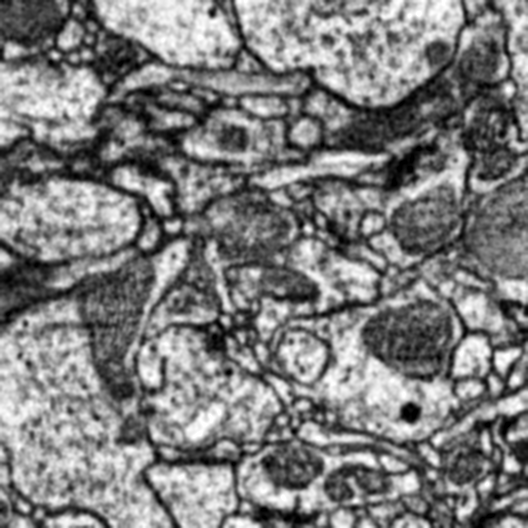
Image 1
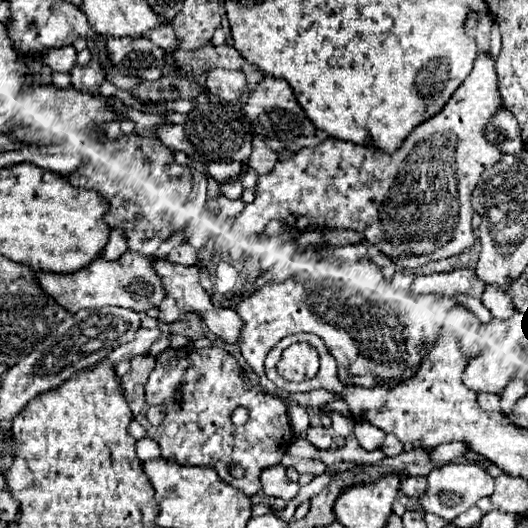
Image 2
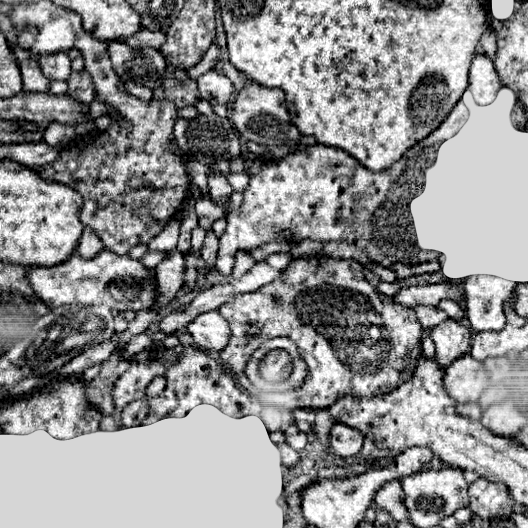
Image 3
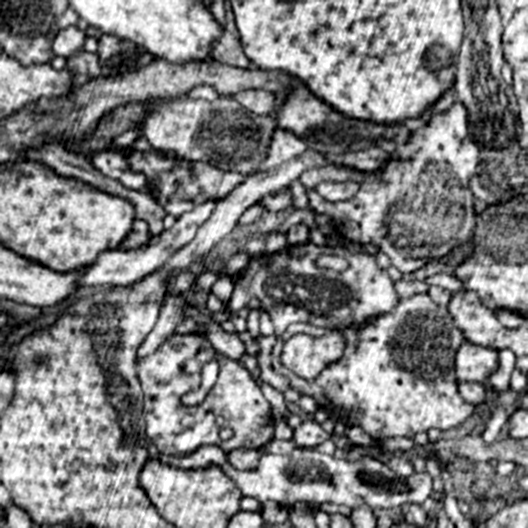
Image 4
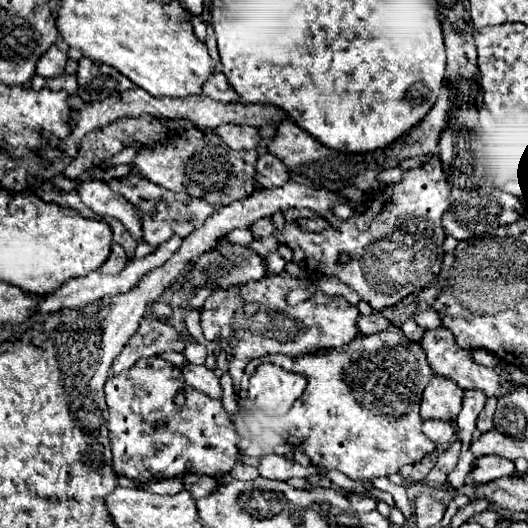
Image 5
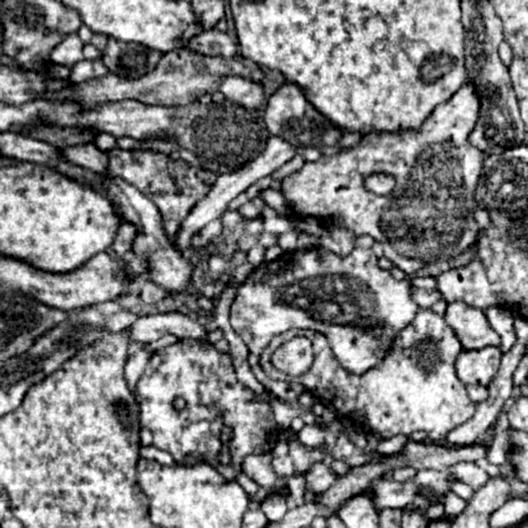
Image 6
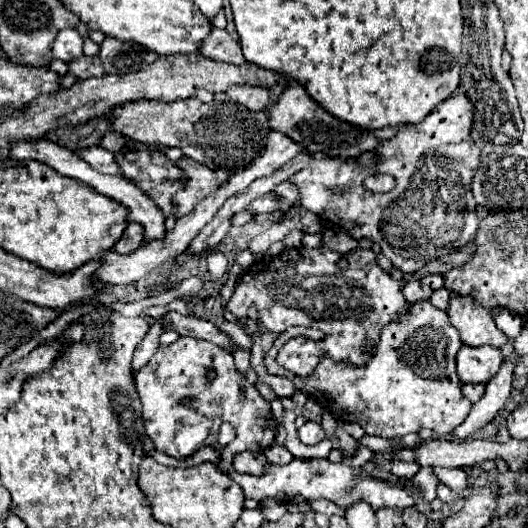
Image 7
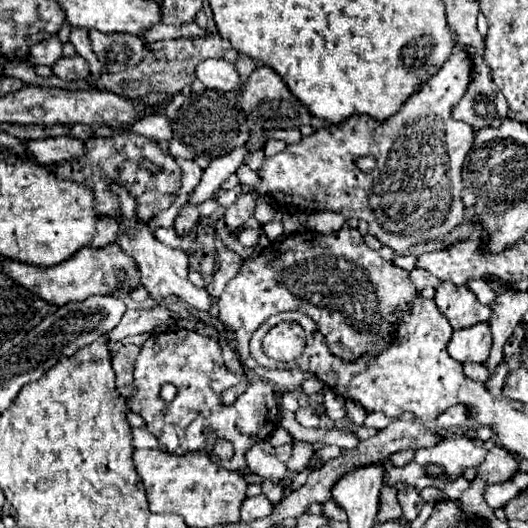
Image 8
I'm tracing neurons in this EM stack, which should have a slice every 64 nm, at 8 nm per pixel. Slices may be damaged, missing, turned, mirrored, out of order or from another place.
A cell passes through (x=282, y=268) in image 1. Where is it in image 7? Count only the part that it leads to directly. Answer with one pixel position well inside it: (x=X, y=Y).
(x=296, y=290)

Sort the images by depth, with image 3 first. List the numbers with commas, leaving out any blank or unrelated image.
3, 2, 8, 6, 7, 4, 5, 1

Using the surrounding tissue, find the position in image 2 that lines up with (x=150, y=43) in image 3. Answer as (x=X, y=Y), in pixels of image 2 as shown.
(x=155, y=38)

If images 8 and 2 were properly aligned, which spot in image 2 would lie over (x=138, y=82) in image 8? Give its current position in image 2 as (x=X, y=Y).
(x=151, y=89)

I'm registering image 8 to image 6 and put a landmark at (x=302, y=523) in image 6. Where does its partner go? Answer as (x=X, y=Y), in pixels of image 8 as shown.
(x=301, y=506)

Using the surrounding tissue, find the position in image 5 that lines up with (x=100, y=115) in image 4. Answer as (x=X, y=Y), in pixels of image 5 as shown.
(x=78, y=140)

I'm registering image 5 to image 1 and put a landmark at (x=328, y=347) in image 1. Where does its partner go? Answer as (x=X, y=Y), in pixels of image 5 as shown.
(x=296, y=381)

